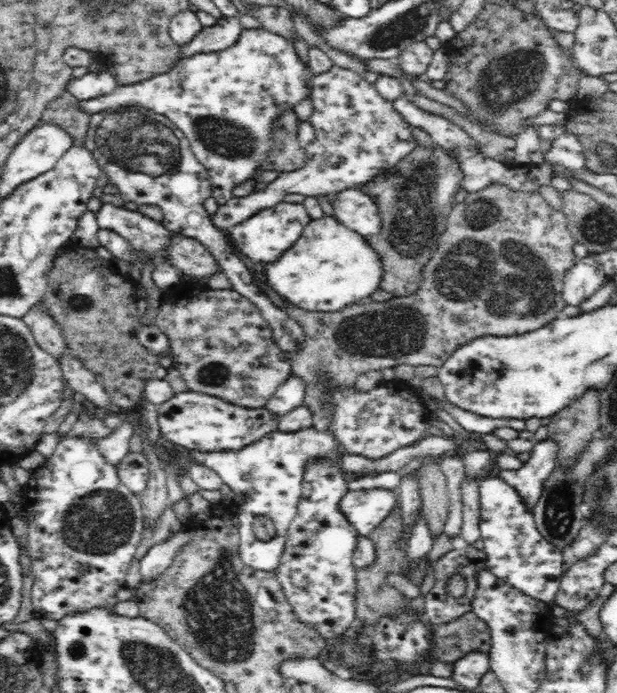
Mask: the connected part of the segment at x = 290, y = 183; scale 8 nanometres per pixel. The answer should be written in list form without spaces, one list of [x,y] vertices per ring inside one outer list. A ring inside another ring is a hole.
[[[334,65],[329,71],[314,76],[310,84],[313,110],[309,121],[314,125],[315,137],[310,144],[303,146],[306,155],[305,166],[294,172],[280,173],[274,182],[268,184],[267,188],[253,192],[245,198],[233,197],[223,206],[219,206],[218,211],[211,218],[214,225],[222,232],[248,220],[259,211],[273,208],[276,204],[283,202],[288,194],[326,197],[328,194],[340,193],[348,188],[358,188],[369,184],[377,177],[384,175],[390,168],[398,165],[416,146],[419,146],[412,138],[411,124],[405,122],[402,115],[394,109],[393,102],[382,97],[377,88],[366,81],[363,74]]]

